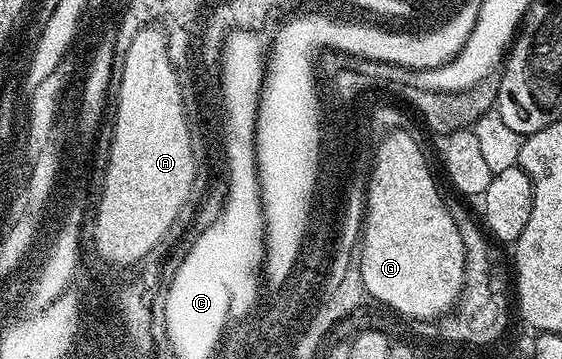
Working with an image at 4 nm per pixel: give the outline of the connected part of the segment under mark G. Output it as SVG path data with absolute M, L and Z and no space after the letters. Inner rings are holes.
M399 134L393 136L393 140L381 148L381 156L377 156L377 172L373 175L373 192L369 196L365 280L369 280L369 288L377 292L378 305L413 312L427 322L433 322L445 316L461 297L465 282L465 250L450 205L445 205L425 155L426 149L413 144L407 135Z

